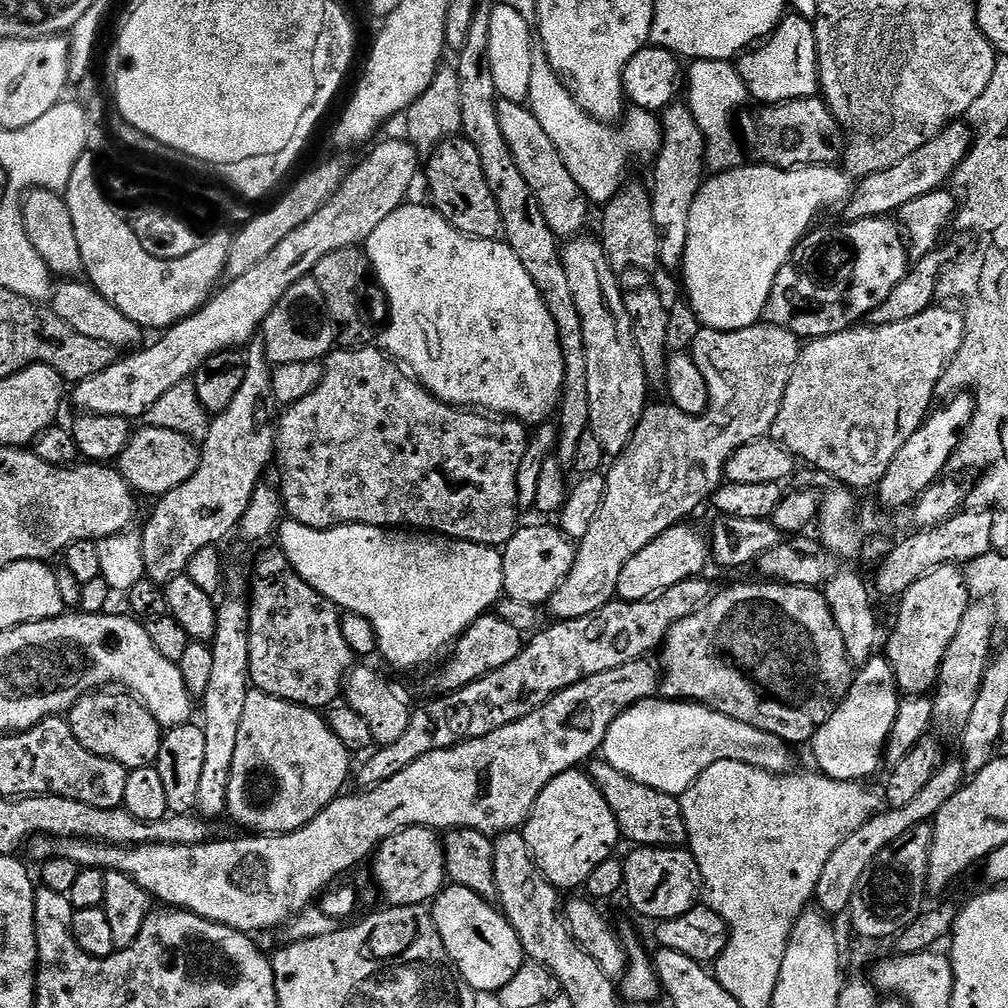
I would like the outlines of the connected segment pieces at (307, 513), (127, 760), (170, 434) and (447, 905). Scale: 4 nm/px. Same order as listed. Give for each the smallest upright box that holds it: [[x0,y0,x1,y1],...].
[[275,346,530,549],[67,690,162,770],[118,426,200,498],[430,883,526,994]]

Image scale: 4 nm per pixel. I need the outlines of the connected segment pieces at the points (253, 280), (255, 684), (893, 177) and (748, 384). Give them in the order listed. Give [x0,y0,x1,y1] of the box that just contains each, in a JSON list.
[[71,139,418,418],[248,550,354,710],[845,122,974,221],[546,322,801,620]]

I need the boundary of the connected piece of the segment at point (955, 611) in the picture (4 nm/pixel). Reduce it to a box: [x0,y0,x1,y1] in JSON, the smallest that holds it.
[882,564,974,696]

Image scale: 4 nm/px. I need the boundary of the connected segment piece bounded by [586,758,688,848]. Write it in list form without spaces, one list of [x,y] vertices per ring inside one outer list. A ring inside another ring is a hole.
[[[603,758],[593,759],[587,765],[586,771],[598,786],[602,798],[606,798],[606,806],[610,806],[610,810],[618,822],[621,837],[625,841],[629,840],[629,845],[645,848],[682,848],[687,845],[686,822],[682,818],[682,806],[677,797],[666,794],[662,790],[654,790],[650,786],[642,786],[638,782],[634,782],[634,778],[614,770],[614,766],[610,766],[607,760]]]

